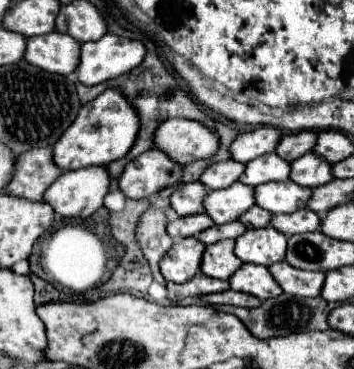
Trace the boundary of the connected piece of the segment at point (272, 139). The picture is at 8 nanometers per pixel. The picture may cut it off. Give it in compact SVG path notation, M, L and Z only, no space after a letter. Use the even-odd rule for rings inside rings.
M260 127L254 131L240 133L234 143L230 145L230 159L248 163L264 153L272 153L280 141L280 131L274 127Z

